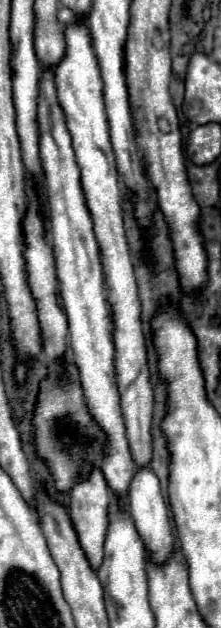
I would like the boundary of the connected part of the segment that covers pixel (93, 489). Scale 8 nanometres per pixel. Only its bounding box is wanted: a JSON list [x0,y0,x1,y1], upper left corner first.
[70,470,112,570]

